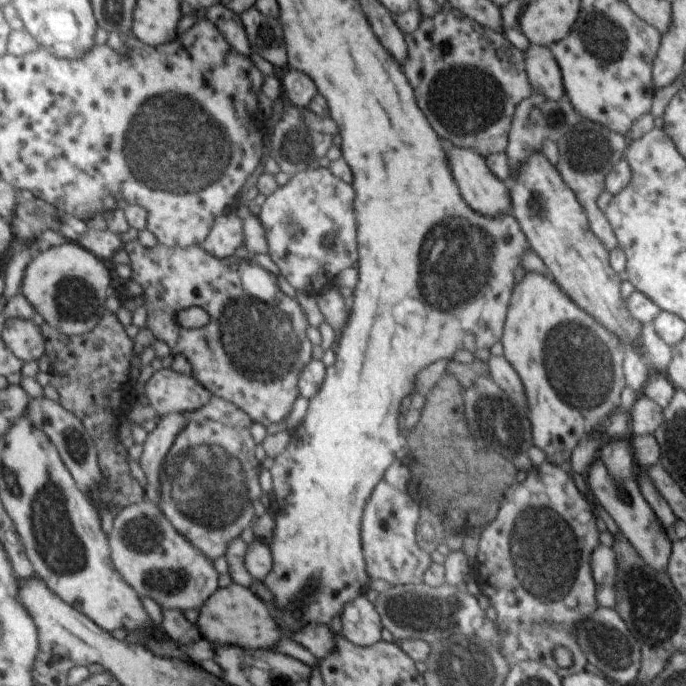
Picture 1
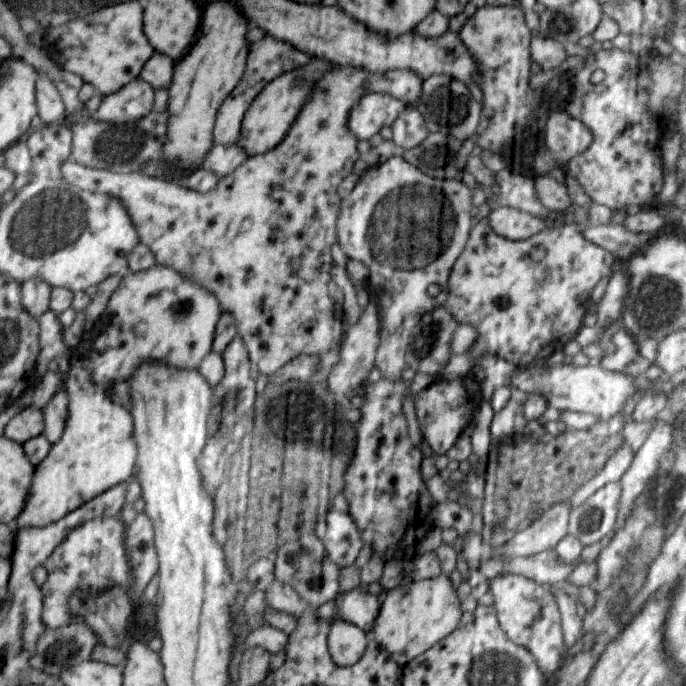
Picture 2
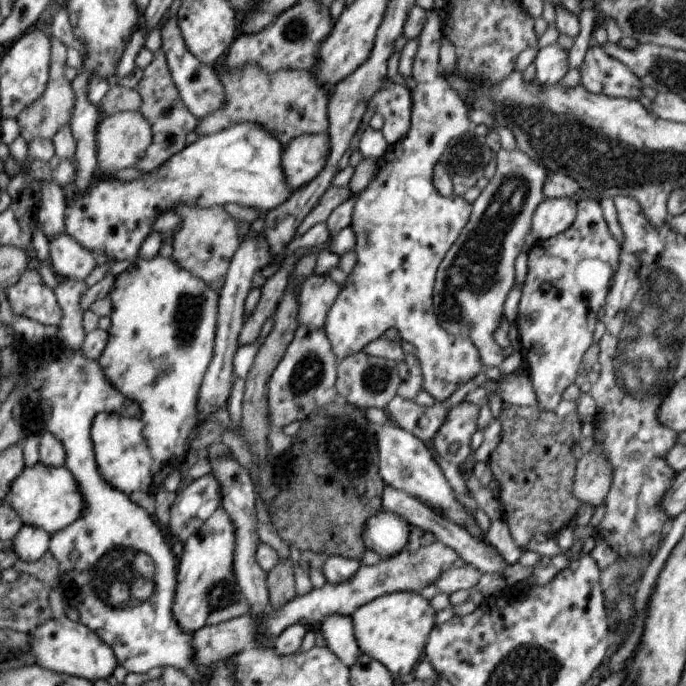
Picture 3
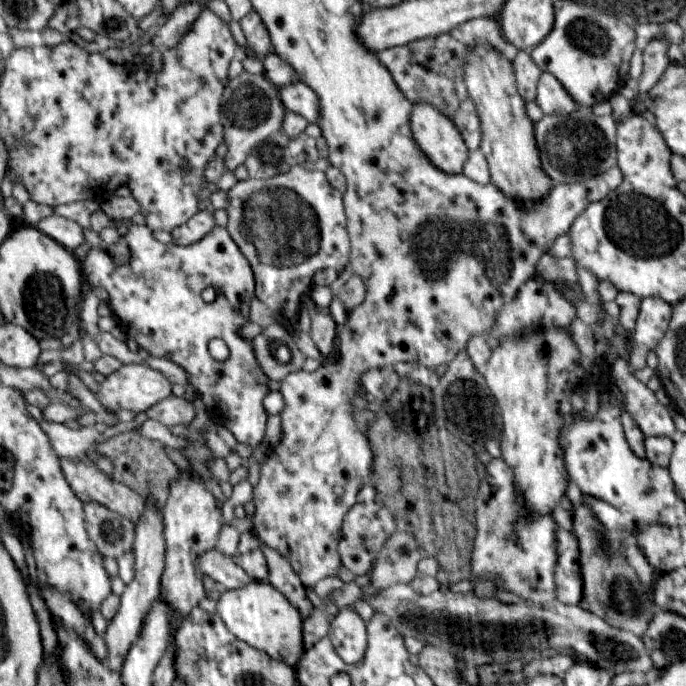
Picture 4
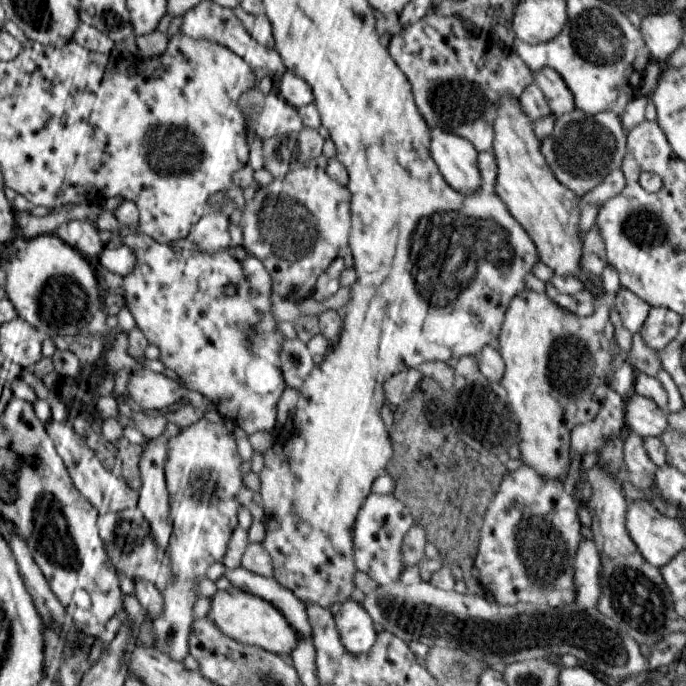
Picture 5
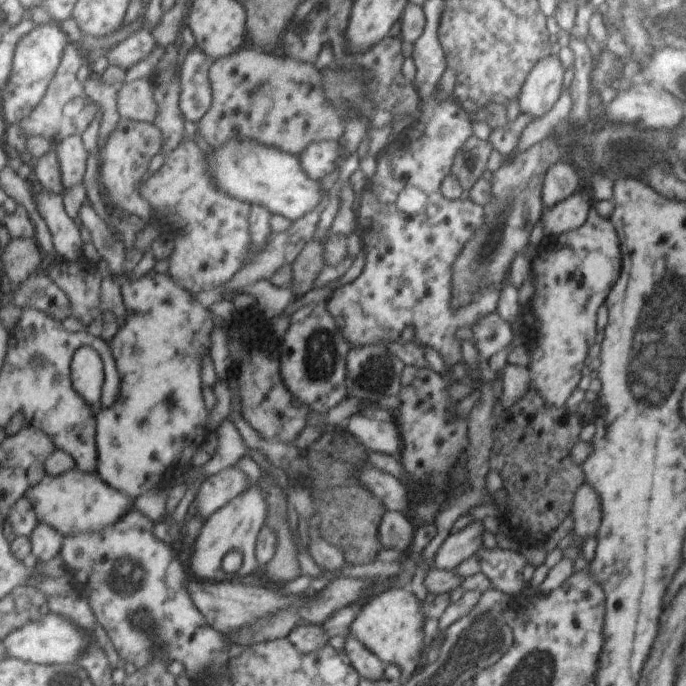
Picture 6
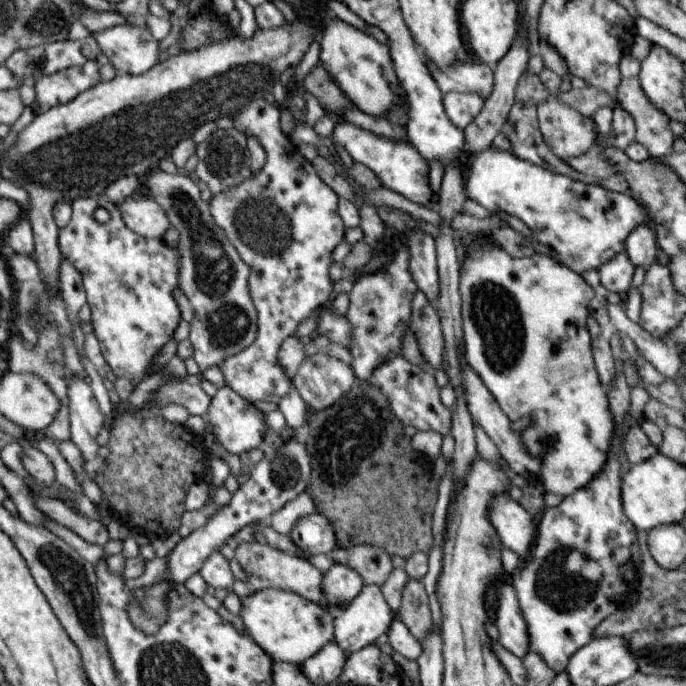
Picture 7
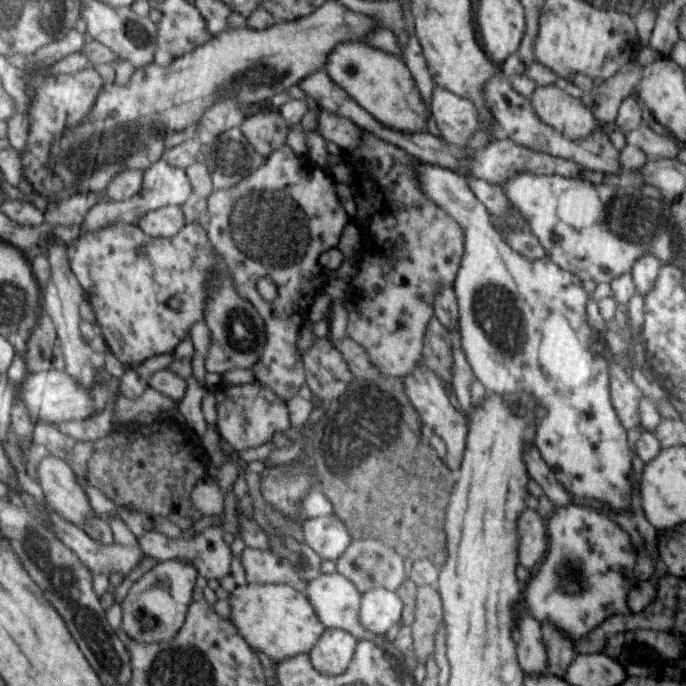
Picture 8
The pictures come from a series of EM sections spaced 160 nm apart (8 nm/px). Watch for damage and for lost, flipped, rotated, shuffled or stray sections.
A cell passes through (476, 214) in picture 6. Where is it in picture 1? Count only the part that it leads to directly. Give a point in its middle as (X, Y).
(310, 223)

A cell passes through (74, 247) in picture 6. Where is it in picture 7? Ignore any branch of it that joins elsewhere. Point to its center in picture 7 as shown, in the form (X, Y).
(617, 276)

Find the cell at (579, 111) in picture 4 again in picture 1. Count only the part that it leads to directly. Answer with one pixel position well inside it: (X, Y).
(588, 153)

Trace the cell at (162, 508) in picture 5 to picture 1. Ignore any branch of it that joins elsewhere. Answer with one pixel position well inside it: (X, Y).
(158, 444)

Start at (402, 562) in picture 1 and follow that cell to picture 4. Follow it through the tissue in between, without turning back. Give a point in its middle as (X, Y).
(366, 527)

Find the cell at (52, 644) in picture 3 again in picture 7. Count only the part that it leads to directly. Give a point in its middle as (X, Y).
(606, 661)

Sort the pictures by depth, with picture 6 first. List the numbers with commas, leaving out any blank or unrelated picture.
6, 3, 7, 8, 2, 4, 5, 1

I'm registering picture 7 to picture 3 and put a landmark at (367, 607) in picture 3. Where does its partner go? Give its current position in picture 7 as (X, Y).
(318, 607)

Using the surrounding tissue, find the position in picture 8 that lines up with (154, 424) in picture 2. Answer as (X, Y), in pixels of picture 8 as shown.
(531, 424)

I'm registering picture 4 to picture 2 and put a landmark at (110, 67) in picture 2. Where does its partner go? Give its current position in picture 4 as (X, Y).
(575, 67)

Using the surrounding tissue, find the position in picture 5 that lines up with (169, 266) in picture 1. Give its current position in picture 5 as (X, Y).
(169, 266)

